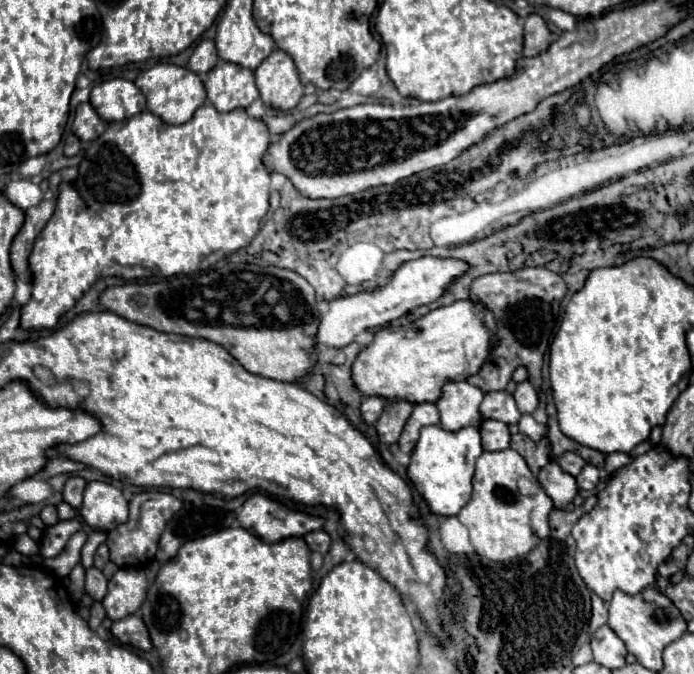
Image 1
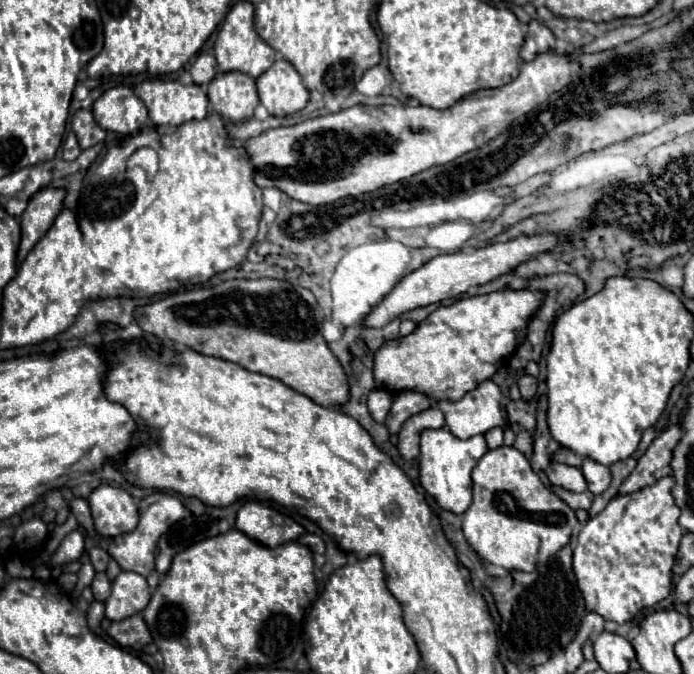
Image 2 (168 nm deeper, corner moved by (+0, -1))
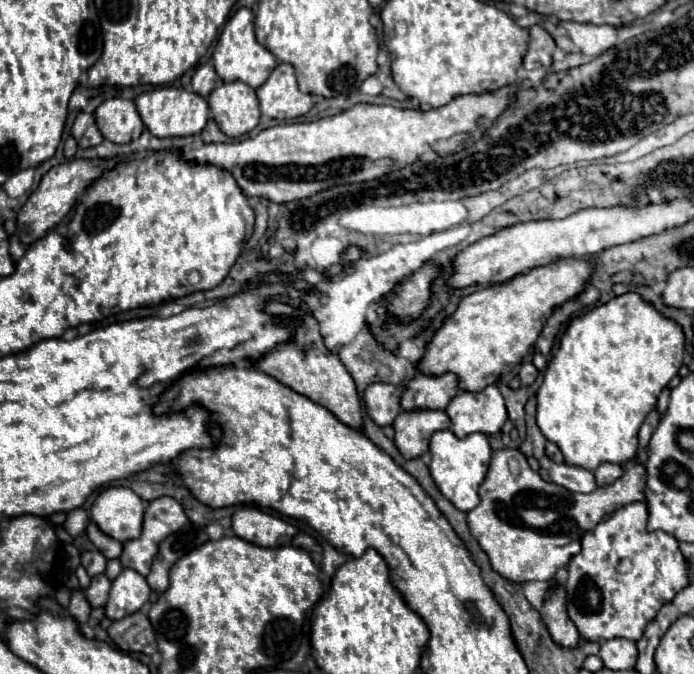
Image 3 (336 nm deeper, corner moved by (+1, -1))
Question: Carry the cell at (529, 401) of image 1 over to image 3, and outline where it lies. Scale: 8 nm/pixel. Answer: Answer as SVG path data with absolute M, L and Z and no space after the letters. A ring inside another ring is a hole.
M522 363L520 373L518 373L518 377L520 377L520 381L522 381L522 387L532 385L532 383L536 381L536 375L538 375L538 371L536 371L536 367L534 367L532 363Z

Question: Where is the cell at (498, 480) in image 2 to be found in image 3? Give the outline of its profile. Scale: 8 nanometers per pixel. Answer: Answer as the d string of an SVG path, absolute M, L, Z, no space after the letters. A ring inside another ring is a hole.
M498 449L492 453L490 467L478 495L480 503L472 511L468 511L468 529L480 543L482 551L488 555L492 569L516 583L548 581L556 575L560 567L566 567L566 561L538 559L540 551L546 547L568 545L580 539L584 531L592 529L602 517L632 501L644 499L646 465L634 465L616 483L598 487L588 495L572 493L568 489L564 489L562 493L560 485L546 483L536 471L532 471L526 463L526 456L520 451Z

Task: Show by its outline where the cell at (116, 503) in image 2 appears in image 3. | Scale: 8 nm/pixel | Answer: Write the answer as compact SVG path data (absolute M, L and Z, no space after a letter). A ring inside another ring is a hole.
M108 487L96 497L90 515L102 533L124 543L140 535L144 507L146 503L134 491Z

